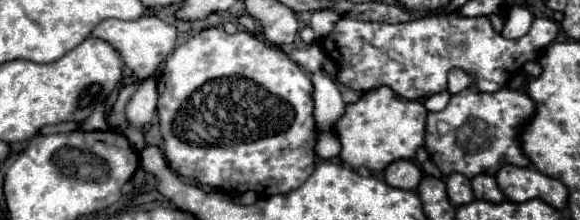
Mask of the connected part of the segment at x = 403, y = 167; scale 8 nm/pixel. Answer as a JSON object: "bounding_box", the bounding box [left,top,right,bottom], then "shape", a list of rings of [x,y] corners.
{"bounding_box":[384,161,422,191],"shape":[[[394,161],[392,165],[386,167],[384,171],[384,181],[390,187],[398,187],[398,189],[410,189],[416,191],[420,181],[422,181],[422,169],[414,163],[414,161]]]}

